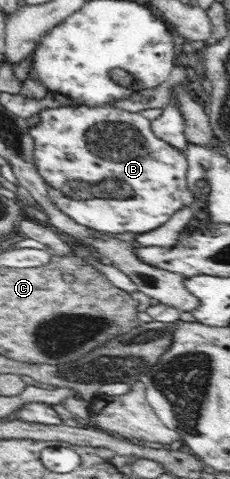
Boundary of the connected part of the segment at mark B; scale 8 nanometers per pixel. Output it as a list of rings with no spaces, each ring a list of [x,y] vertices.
[[[77,104],[76,106],[60,106],[60,108],[48,108],[38,112],[40,116],[40,124],[30,128],[30,136],[32,136],[35,146],[34,158],[38,174],[44,179],[47,186],[47,193],[50,200],[64,213],[70,216],[82,226],[87,226],[99,232],[135,232],[137,234],[154,230],[168,222],[173,214],[176,214],[182,207],[196,205],[197,208],[201,202],[194,196],[194,193],[187,189],[186,173],[188,170],[187,158],[184,152],[179,152],[177,148],[170,146],[164,140],[154,136],[151,128],[151,121],[142,116],[140,113],[128,112],[114,106],[97,106],[90,107]]]

